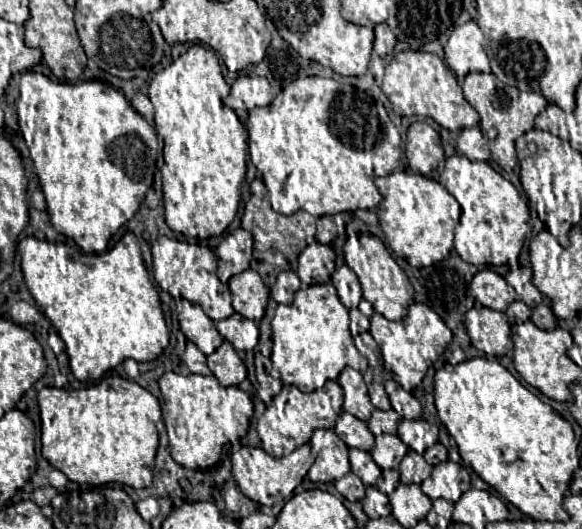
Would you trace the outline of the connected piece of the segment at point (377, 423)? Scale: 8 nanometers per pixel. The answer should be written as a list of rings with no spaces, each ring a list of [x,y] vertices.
[[[374,410],[370,420],[368,420],[368,428],[372,430],[374,436],[378,436],[378,434],[396,434],[398,420],[400,420],[400,416],[394,410],[388,410],[388,412]]]

